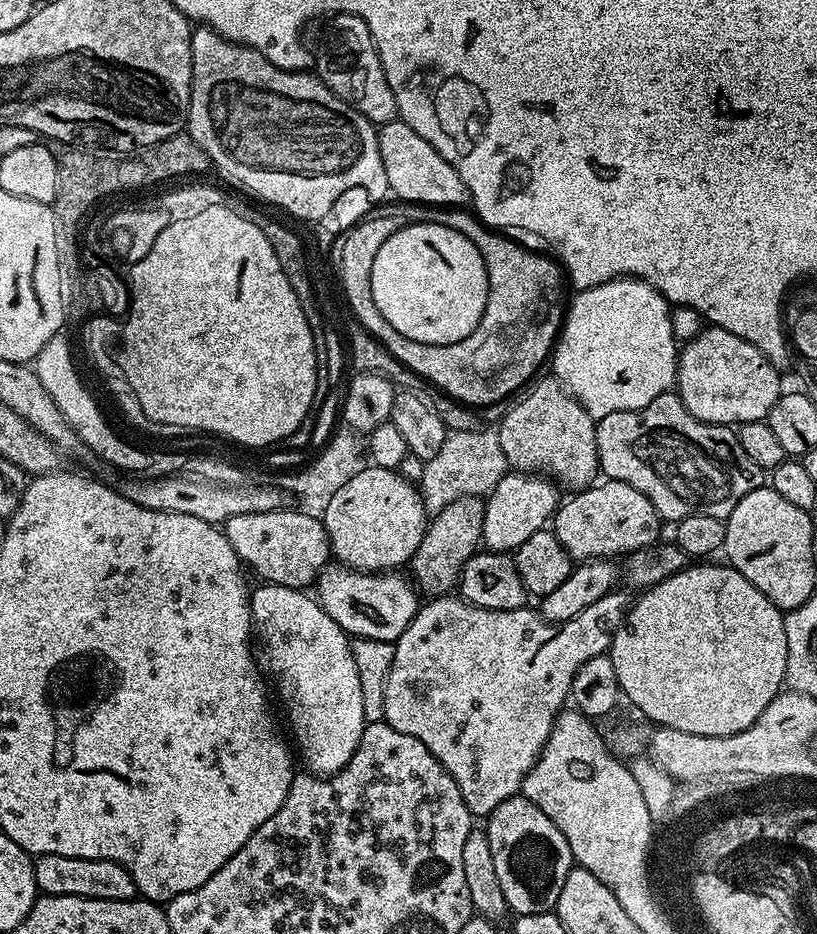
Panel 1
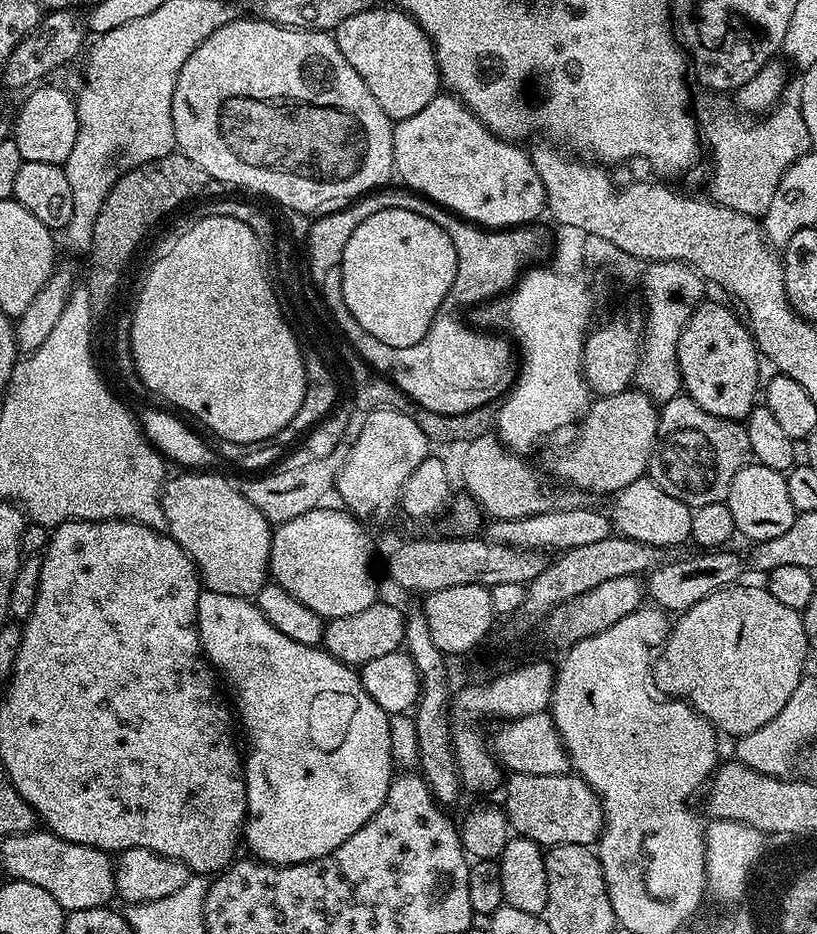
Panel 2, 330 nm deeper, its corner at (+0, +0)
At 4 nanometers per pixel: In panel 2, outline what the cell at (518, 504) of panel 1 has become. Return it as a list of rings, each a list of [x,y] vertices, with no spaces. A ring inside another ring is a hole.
[[[629,390],[593,399],[575,429],[572,445],[557,454],[552,468],[558,479],[584,492],[621,492],[647,473],[659,421],[657,401],[647,392]]]

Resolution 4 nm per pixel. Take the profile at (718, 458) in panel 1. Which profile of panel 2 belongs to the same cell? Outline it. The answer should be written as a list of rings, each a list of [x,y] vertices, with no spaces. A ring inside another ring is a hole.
[[[687,394],[663,401],[660,421],[647,475],[666,494],[678,498],[689,508],[701,508],[710,502],[725,503],[734,474],[749,463],[752,451],[747,427],[738,420],[723,420],[698,406]]]

